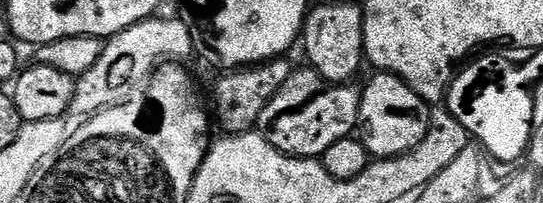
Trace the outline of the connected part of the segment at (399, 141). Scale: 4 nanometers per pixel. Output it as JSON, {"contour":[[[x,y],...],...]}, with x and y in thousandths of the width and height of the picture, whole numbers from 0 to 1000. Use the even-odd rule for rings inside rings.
{"contour":[[[694,350],[692,379],[663,453],[663,601],[659,685],[669,700],[680,773],[692,788],[722,788],[759,749],[785,680],[792,522],[748,399],[720,355]]]}

